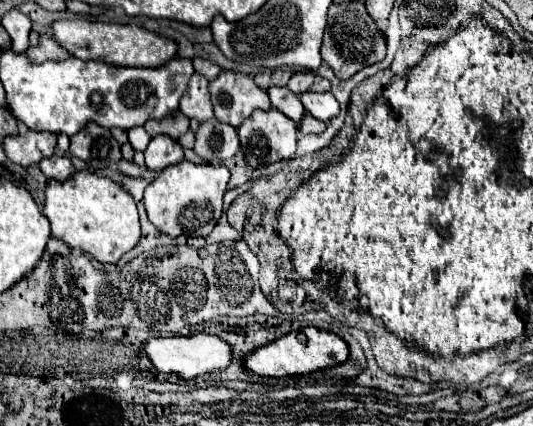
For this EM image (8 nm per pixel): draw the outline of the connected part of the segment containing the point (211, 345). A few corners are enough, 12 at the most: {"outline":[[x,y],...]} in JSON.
{"outline":[[207,333],[143,341],[157,371],[181,379],[223,369],[233,359]]}

